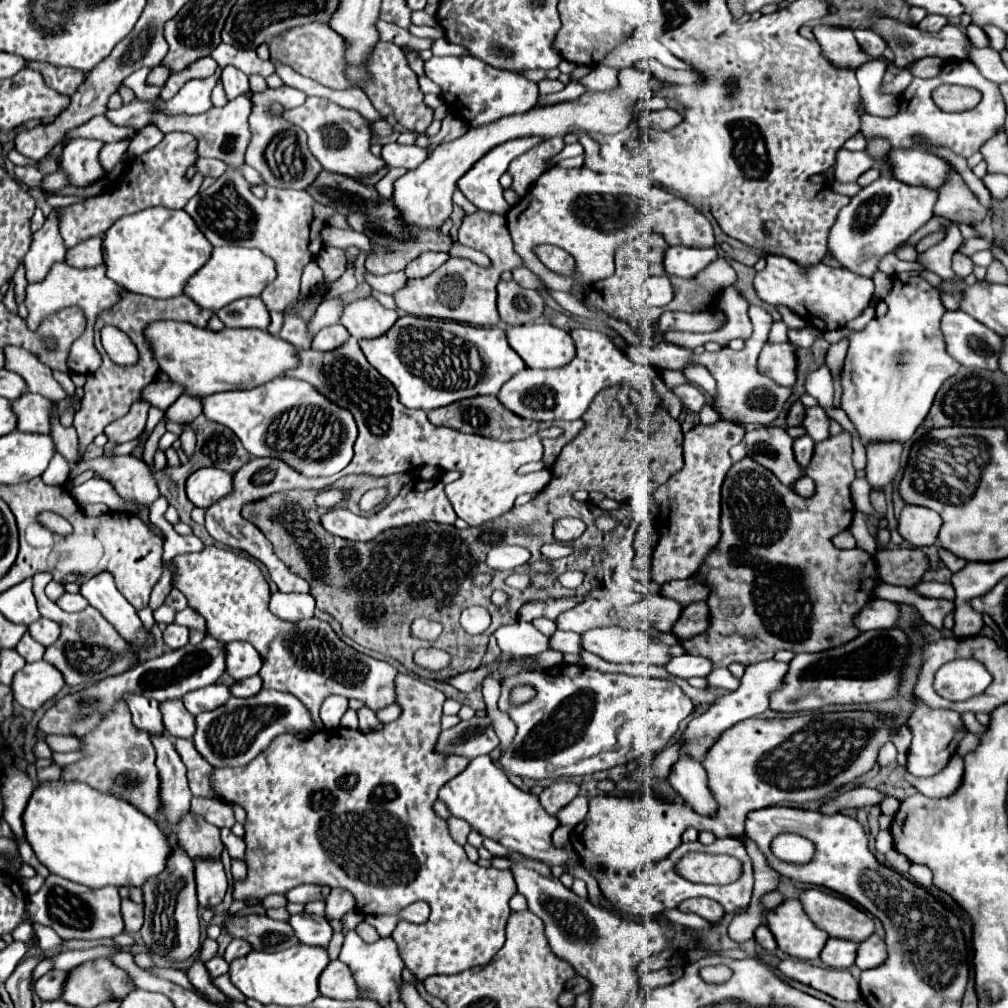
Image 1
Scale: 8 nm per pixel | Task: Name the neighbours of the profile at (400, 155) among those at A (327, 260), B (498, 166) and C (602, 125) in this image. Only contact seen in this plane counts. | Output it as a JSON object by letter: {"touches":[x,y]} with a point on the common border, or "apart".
{"A":"apart","B":"apart","C":{"touches":[419,165]}}

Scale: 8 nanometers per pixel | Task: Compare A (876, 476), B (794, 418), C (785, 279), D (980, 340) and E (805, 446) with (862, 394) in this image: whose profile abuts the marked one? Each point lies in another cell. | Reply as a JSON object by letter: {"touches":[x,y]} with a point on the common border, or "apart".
{"A":{"touches":[884,442]},"B":"apart","C":{"touches":[833,330]},"D":{"touches":[944,342]},"E":"apart"}

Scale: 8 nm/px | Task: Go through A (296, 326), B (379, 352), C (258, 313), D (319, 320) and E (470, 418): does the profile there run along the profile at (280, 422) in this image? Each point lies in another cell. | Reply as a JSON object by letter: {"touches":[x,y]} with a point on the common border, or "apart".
{"A":"apart","B":"apart","C":"apart","D":"apart","E":"apart"}

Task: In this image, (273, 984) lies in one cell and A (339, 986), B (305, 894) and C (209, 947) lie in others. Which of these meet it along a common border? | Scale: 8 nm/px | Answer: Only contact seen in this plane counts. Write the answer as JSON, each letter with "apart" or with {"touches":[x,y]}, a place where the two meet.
{"A":{"touches":[318,977]},"B":"apart","C":"apart"}

